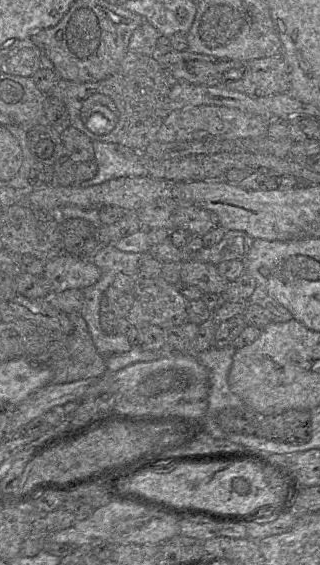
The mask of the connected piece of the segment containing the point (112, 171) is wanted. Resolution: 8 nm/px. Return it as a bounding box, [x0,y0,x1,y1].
[76,141,147,187]

